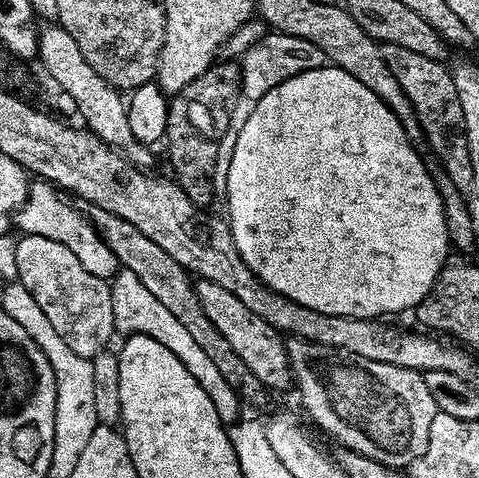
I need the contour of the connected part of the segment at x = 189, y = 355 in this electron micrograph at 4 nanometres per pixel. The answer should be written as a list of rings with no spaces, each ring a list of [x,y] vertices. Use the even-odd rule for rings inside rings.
[[[122,268],[114,273],[113,280],[109,281],[109,286],[112,294],[112,318],[115,329],[123,337],[144,334],[148,338],[156,338],[156,342],[160,342],[160,346],[168,346],[168,350],[172,350],[172,354],[176,354],[176,358],[180,358],[180,362],[184,362],[184,366],[188,366],[188,374],[192,374],[192,378],[196,378],[196,382],[200,382],[200,386],[204,386],[204,394],[208,394],[208,398],[212,398],[212,406],[215,407],[222,424],[231,426],[239,421],[242,416],[240,414],[241,397],[232,390],[232,386],[228,386],[228,382],[224,382],[220,370],[216,370],[216,366],[208,358],[208,354],[204,354],[204,350],[200,350],[199,344],[188,334],[183,323],[144,286],[143,282],[140,282],[140,279],[136,278],[136,274],[132,270]]]

